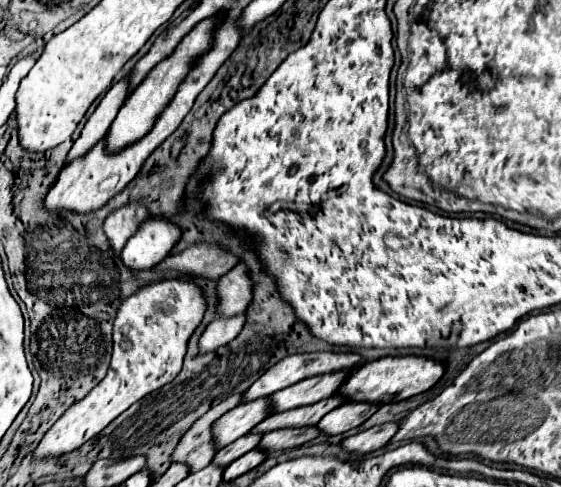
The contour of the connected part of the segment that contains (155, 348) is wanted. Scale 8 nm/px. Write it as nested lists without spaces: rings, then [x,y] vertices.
[[[178,279],[152,283],[128,297],[114,319],[114,351],[106,377],[84,399],[72,403],[60,415],[36,447],[34,459],[58,459],[76,451],[80,445],[94,439],[132,403],[172,381],[182,369],[186,343],[200,325],[204,309],[206,301],[200,289],[194,283]]]

